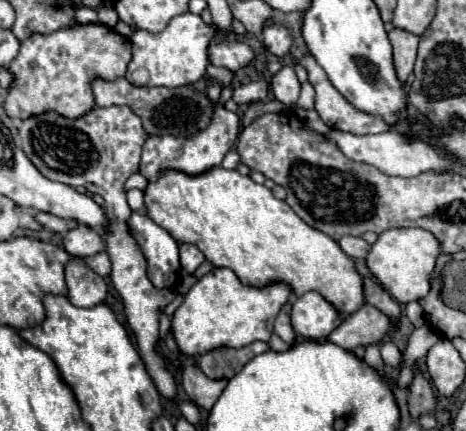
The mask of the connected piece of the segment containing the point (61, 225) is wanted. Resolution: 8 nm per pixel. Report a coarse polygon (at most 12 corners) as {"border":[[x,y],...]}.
{"border":[[38,212],[38,224],[44,228],[66,234],[78,226],[74,220]]}

